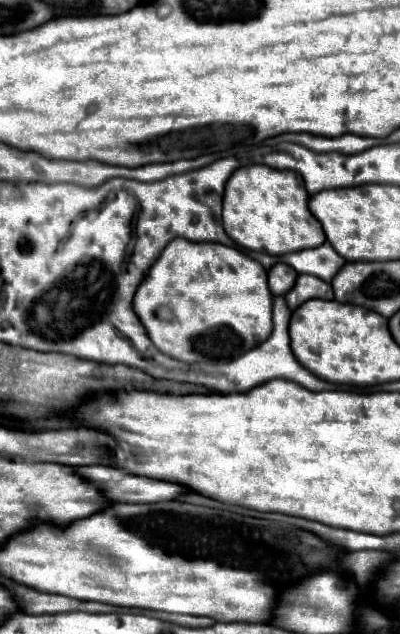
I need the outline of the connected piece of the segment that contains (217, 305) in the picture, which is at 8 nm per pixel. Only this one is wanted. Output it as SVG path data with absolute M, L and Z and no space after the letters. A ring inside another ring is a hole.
M174 238L140 282L134 294L134 312L154 346L186 364L230 362L262 344L272 332L272 296L266 284L266 270L238 248L222 246L218 242L190 242ZM160 306L168 306L174 318L168 322L158 320L156 310Z

